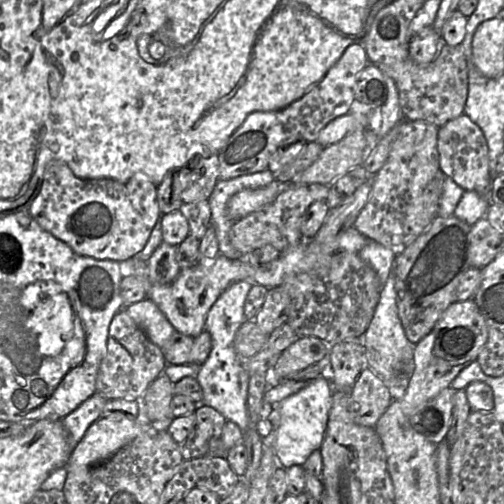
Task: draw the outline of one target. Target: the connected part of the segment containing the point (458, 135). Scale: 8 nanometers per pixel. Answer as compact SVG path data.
M462 113L438 128L437 149L440 170L465 191L475 191L490 201L492 175L489 169L489 153L481 128L469 116Z

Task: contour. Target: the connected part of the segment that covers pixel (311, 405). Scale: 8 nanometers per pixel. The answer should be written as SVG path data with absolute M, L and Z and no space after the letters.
M320 376L274 407L280 414L279 425L273 431L273 448L280 467L287 469L294 465L303 466L310 454L320 449L327 427L333 392L331 382Z

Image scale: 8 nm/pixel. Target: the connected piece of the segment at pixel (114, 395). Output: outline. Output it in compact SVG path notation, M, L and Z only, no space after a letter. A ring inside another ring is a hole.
M121 309L109 326L106 354L97 372L95 393L107 400L136 400L144 395L149 385L163 373L167 365L161 348L150 341L125 309Z

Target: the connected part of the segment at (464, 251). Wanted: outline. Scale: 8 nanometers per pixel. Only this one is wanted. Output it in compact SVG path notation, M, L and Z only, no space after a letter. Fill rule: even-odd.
M453 214L436 216L410 245L395 255L391 273L395 278L398 316L407 338L415 345L433 329L443 312L457 301L457 286L470 268L471 226Z

